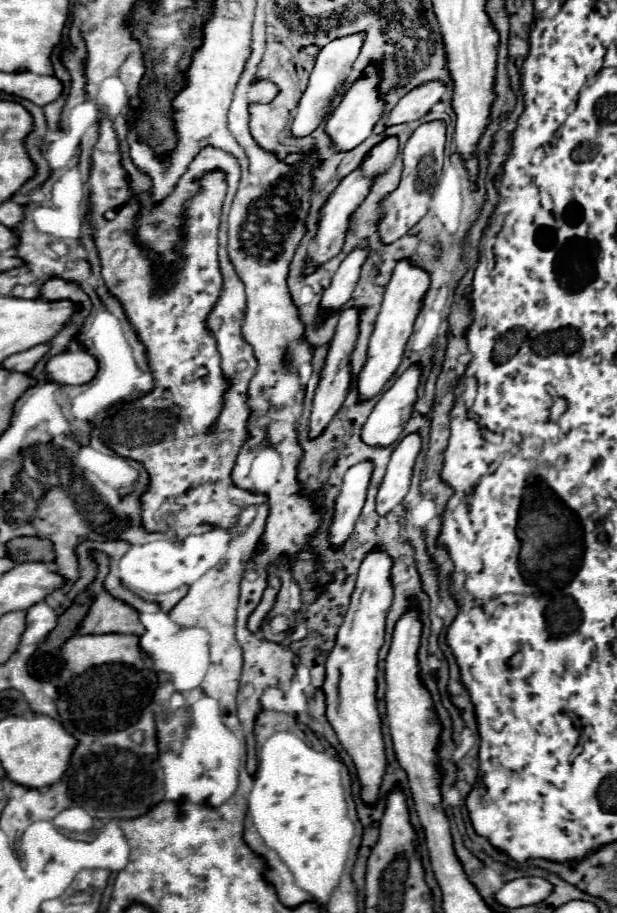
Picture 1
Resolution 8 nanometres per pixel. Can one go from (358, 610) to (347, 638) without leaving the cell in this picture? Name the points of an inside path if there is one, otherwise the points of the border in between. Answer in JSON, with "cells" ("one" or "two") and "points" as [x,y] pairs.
{"cells":"one","points":[[359,627]]}

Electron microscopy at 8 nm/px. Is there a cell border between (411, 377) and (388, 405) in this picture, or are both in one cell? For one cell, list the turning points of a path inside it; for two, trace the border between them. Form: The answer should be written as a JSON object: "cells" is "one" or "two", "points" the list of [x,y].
{"cells":"one","points":[[401,393]]}

